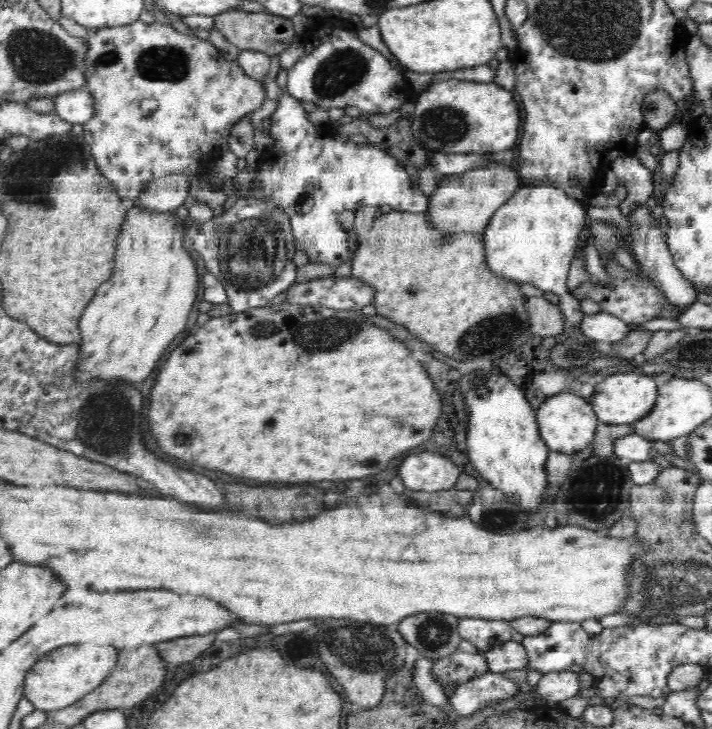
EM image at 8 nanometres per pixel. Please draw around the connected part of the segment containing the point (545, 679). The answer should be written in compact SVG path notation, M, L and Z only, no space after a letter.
M552 671L543 673L536 688L547 706L558 706L564 700L577 696L580 692L580 680L578 673Z

